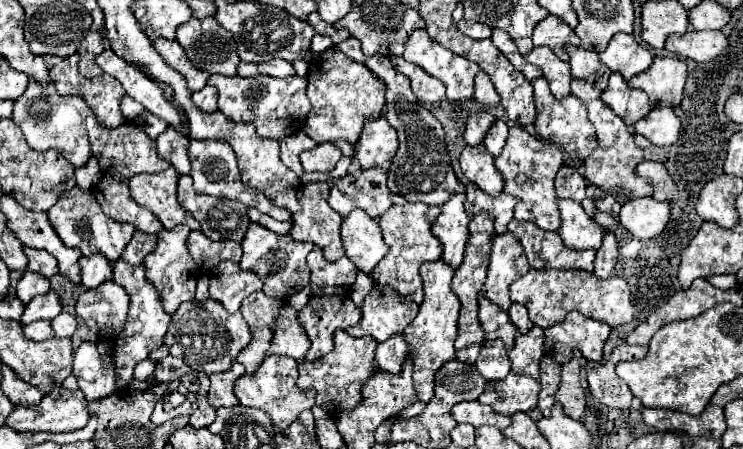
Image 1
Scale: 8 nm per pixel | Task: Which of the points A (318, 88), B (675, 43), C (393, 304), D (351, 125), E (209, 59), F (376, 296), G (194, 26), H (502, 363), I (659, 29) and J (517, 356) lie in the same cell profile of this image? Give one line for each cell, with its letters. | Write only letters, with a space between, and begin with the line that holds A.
A D
B
C F
E G
H
I
J

